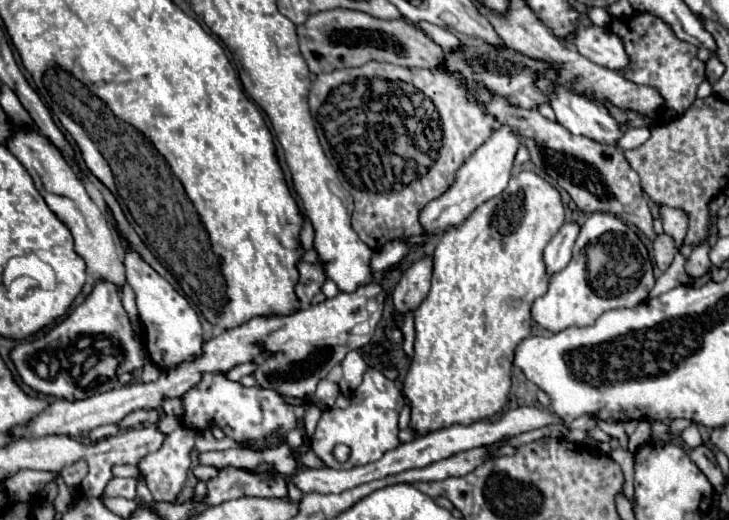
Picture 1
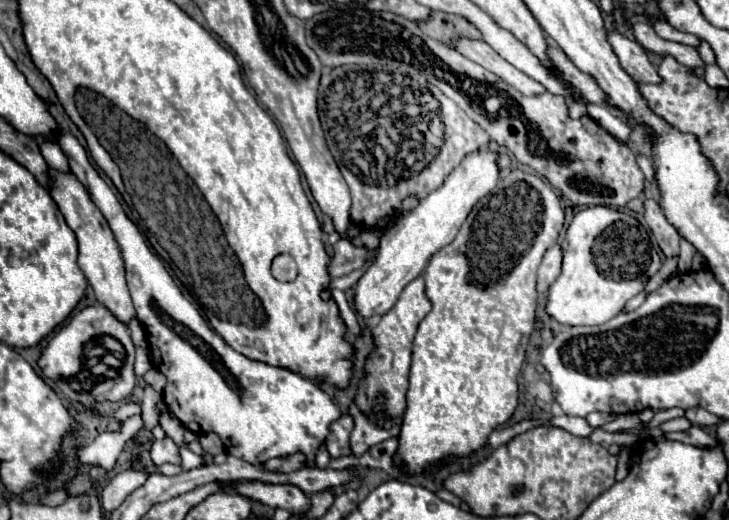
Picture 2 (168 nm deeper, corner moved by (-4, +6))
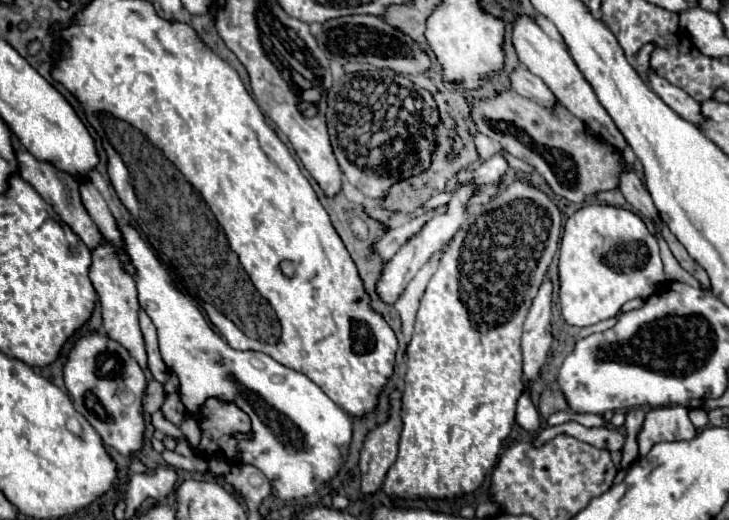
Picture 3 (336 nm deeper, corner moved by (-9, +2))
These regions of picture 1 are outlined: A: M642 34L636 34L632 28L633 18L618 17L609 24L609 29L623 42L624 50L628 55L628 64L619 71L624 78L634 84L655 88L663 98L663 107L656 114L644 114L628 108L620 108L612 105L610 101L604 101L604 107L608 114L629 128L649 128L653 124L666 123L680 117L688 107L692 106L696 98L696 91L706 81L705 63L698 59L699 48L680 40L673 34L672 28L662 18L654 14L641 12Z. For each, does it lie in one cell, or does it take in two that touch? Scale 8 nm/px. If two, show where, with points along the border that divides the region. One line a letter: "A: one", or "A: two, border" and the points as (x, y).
A: one

